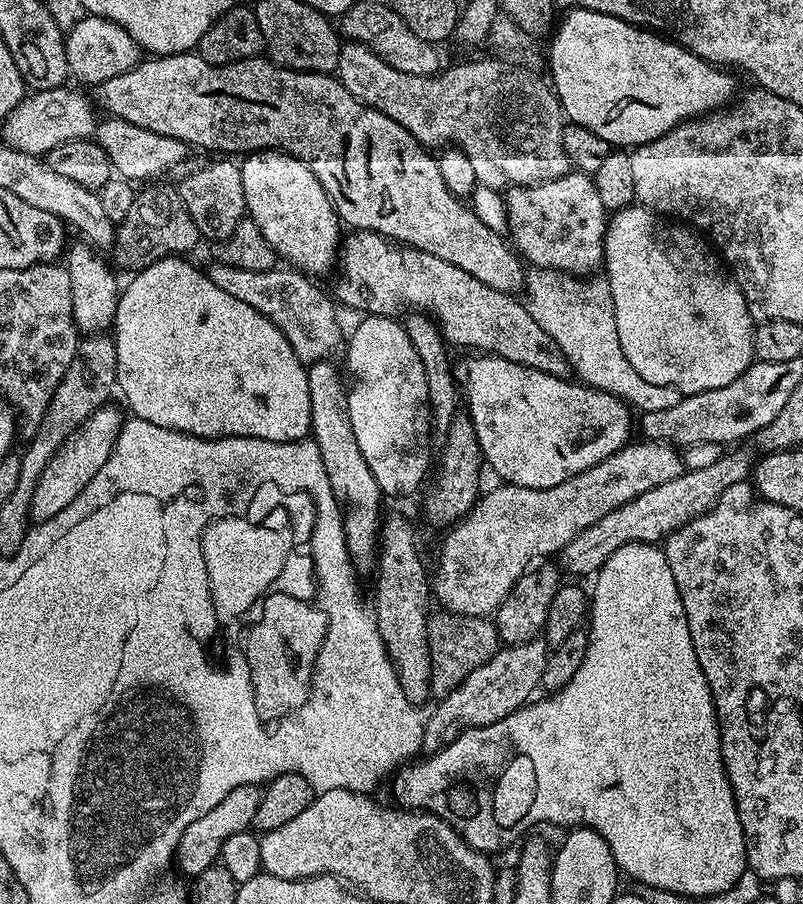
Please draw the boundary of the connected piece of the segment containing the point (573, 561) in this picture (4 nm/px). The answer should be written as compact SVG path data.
M725 451L718 462L706 466L702 470L681 472L678 478L670 478L670 482L662 482L662 486L654 486L646 490L646 494L638 494L630 502L618 506L618 510L610 510L606 518L594 522L594 526L586 526L558 554L558 564L569 577L588 576L600 571L600 567L618 550L627 544L655 544L667 540L668 535L677 532L683 524L688 524L694 517L706 514L722 498L730 486L745 483L754 468L754 456L748 452Z

